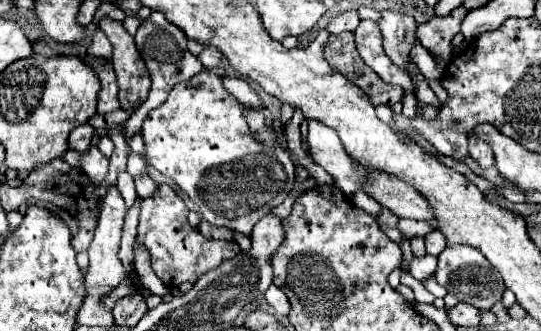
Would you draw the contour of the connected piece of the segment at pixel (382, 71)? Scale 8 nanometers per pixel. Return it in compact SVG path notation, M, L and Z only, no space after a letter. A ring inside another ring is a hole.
M361 21L359 27L355 29L355 47L357 47L363 63L367 63L367 67L371 67L383 81L393 83L393 85L401 85L403 89L409 89L411 83L409 83L407 73L399 71L391 63L391 59L387 59L381 43L383 43L383 37L381 37L377 23L375 21Z

